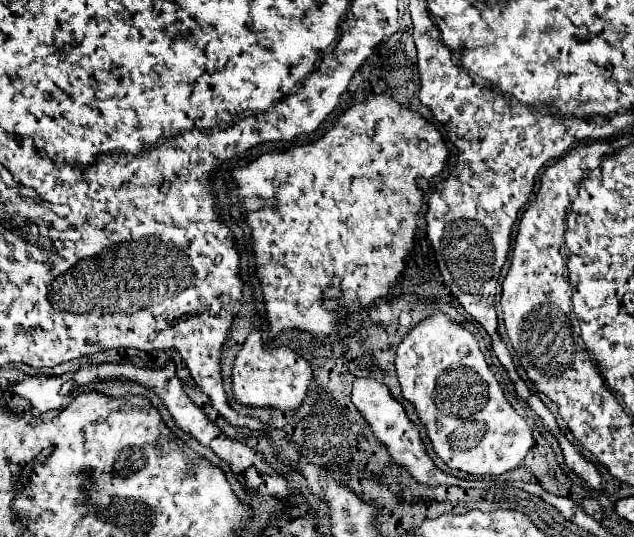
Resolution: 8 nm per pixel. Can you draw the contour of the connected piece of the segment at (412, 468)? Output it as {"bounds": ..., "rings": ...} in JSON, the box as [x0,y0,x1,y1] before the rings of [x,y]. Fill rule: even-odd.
{"bounds":[351,378,477,488],"rings":[[[357,378],[353,382],[353,396],[351,396],[355,408],[359,410],[359,414],[363,416],[363,420],[369,424],[371,432],[375,434],[375,438],[387,448],[393,464],[397,464],[399,468],[407,470],[413,480],[417,480],[419,484],[425,484],[425,486],[439,486],[439,484],[447,484],[447,486],[459,486],[459,488],[477,488],[477,480],[461,480],[457,476],[451,476],[451,474],[445,474],[441,472],[433,460],[427,456],[425,448],[423,448],[423,442],[421,442],[421,434],[417,430],[417,426],[413,422],[409,422],[407,414],[405,414],[405,408],[395,400],[391,398],[391,392],[385,384],[379,384],[375,382],[373,378]]]}

